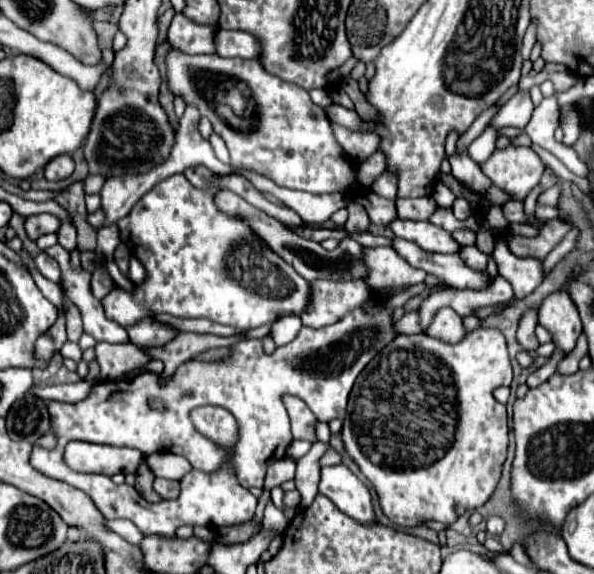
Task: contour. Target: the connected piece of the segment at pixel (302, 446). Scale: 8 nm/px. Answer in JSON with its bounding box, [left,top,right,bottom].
[287,441,311,457]

